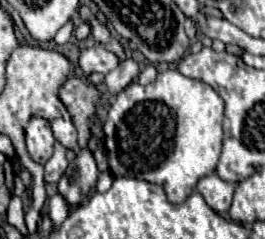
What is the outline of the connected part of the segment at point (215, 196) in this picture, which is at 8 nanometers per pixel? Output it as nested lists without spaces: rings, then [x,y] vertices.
[[[210,174],[210,176],[204,176],[196,190],[204,196],[206,204],[218,212],[220,216],[226,216],[230,204],[232,204],[232,194],[234,194],[234,188],[236,184],[230,184],[230,182],[224,182],[222,178],[218,178],[216,174]]]

